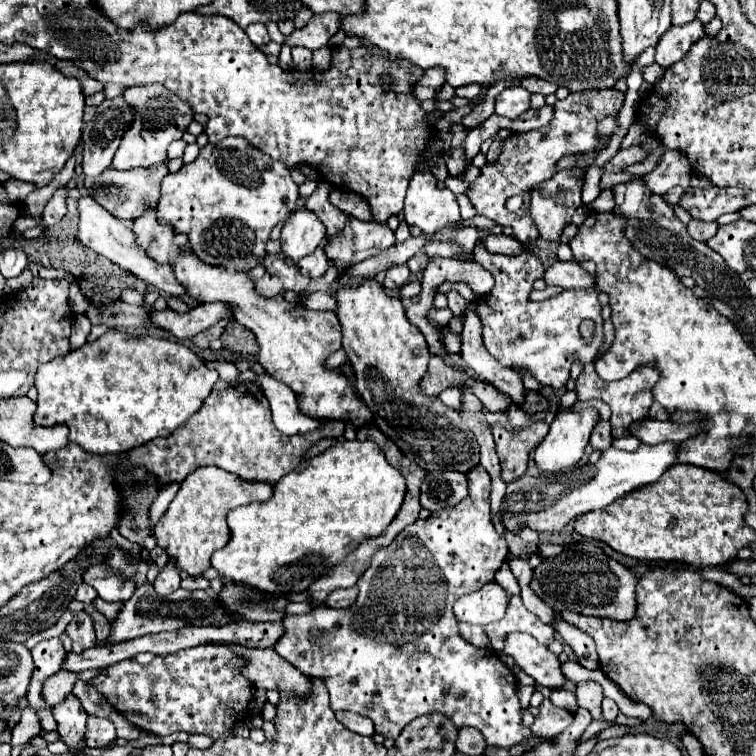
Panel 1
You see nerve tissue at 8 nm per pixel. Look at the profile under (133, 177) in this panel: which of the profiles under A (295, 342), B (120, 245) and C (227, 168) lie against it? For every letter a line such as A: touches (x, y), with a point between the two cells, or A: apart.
A: touches (143, 210)
B: touches (104, 208)
C: touches (160, 188)

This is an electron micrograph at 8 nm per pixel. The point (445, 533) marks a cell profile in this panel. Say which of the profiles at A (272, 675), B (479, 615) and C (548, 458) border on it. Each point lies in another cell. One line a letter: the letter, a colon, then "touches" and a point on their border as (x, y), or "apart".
A: touches (290, 663)
B: touches (467, 594)
C: apart

